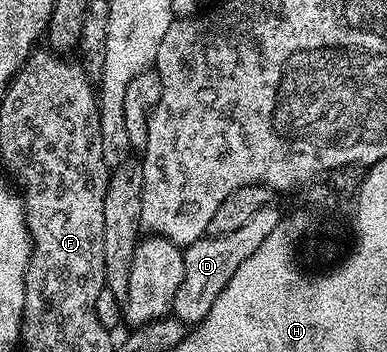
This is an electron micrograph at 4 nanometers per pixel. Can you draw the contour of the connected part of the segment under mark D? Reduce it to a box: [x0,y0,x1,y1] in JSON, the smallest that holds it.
[171,204,281,327]

